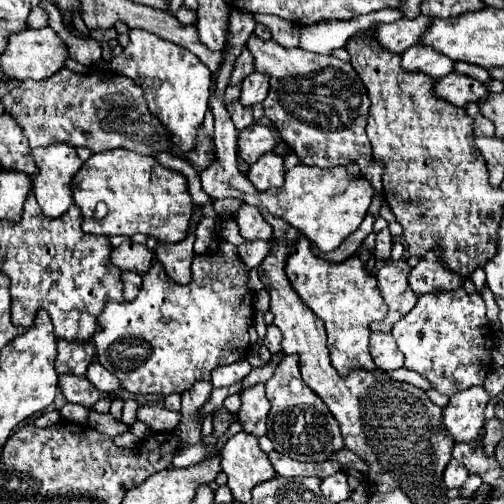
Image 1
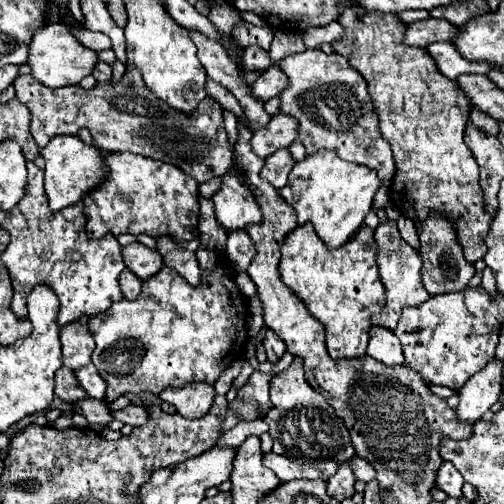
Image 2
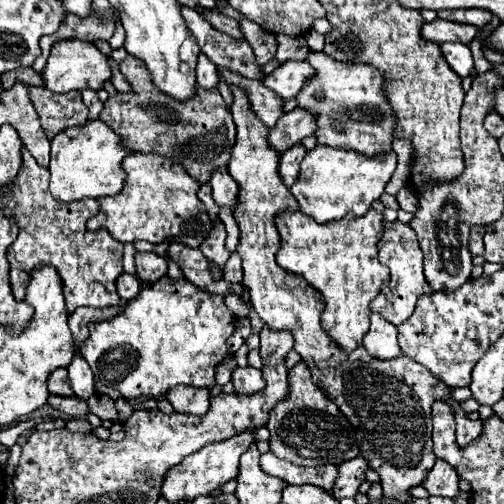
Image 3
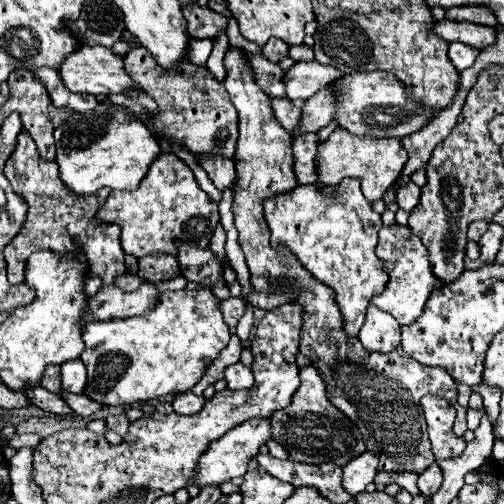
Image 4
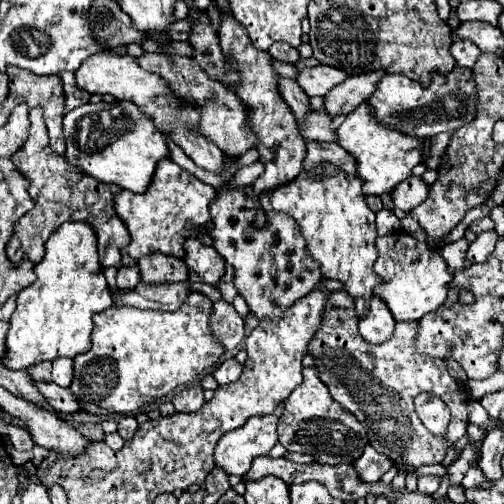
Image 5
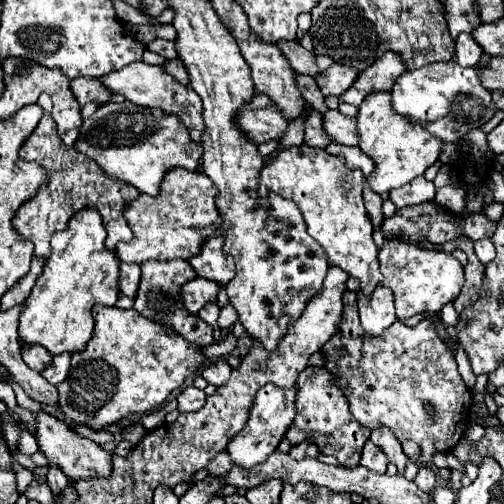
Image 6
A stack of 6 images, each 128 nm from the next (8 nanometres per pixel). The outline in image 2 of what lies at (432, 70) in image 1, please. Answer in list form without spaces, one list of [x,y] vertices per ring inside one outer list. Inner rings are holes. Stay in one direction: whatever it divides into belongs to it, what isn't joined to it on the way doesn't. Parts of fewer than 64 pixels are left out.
[[[450,42],[430,44],[428,52],[434,56],[438,70],[452,80],[462,74],[470,74],[470,72],[488,74],[488,70],[496,68],[494,64],[472,64],[470,60],[464,60],[464,56],[460,56],[460,52],[456,52],[456,48],[452,48]]]

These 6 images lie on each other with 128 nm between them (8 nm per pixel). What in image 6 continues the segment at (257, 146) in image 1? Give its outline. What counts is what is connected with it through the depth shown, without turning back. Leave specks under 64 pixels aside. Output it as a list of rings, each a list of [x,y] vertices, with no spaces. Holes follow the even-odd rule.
[[[386,52],[382,58],[378,58],[370,68],[366,68],[360,78],[354,82],[354,86],[340,96],[340,102],[348,102],[354,106],[360,106],[362,100],[380,90],[390,90],[392,84],[406,72],[404,60],[400,60],[398,54]]]

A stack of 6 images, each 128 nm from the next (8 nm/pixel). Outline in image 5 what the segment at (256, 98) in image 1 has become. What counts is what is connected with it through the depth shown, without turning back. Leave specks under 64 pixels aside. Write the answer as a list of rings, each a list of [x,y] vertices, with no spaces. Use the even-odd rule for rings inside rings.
[[[316,66],[316,68],[304,68],[296,82],[302,86],[302,90],[308,96],[324,96],[326,92],[330,92],[334,86],[338,86],[340,82],[344,82],[348,78],[346,72],[332,68],[332,66]]]

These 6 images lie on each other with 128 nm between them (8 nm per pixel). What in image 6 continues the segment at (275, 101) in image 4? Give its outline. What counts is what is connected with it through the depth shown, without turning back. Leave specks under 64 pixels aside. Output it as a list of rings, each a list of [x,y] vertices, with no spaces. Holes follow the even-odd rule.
[[[328,110],[324,114],[324,130],[338,144],[358,146],[360,136],[356,136],[356,120],[342,116],[338,110]]]

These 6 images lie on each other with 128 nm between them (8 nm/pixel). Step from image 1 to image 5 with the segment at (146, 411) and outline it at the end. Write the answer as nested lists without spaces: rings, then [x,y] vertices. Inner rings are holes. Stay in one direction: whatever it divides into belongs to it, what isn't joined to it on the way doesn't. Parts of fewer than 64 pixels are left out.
[[[34,382],[36,388],[40,388],[40,394],[46,398],[46,402],[62,414],[70,414],[70,412],[78,412],[78,402],[72,398],[72,392],[68,388],[60,388],[58,384],[50,382],[50,384],[40,384]]]

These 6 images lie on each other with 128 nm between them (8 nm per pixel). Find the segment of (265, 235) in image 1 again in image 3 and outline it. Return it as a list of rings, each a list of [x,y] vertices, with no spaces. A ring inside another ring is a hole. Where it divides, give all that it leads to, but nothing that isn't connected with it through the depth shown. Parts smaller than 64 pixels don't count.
[[[218,168],[216,172],[212,172],[212,180],[210,180],[210,186],[212,186],[212,196],[214,196],[214,202],[218,206],[228,206],[232,208],[236,204],[236,198],[238,198],[238,184],[232,180],[232,176],[228,174],[228,168]]]

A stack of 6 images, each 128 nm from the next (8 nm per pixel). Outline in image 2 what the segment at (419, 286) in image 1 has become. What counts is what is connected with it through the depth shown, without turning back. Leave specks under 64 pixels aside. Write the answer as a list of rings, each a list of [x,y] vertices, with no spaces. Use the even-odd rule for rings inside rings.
[[[432,212],[432,216],[428,216],[428,220],[424,220],[424,224],[416,224],[416,230],[418,230],[420,244],[422,244],[420,254],[424,260],[422,282],[424,282],[424,288],[428,290],[428,294],[434,296],[434,294],[464,290],[468,286],[470,278],[476,274],[476,270],[474,270],[474,264],[464,260],[464,254],[460,250],[460,244],[456,240],[456,230],[452,228],[452,224],[448,220],[444,220],[444,216],[436,216]]]

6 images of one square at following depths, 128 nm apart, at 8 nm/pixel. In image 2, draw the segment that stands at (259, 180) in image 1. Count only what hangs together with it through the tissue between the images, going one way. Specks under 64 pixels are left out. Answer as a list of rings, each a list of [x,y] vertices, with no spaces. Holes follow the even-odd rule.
[[[284,148],[280,152],[274,152],[274,156],[268,156],[266,158],[266,164],[260,172],[262,178],[266,178],[274,188],[284,188],[286,180],[288,180],[288,174],[292,170],[292,166],[296,164],[296,160],[292,158],[290,150]]]

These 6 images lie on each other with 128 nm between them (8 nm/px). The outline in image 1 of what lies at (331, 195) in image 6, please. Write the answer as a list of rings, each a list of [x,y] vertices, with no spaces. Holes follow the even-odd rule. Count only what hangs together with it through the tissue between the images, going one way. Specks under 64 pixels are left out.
[[[300,236],[286,258],[284,272],[300,300],[324,320],[332,366],[338,370],[338,374],[346,376],[354,368],[378,370],[368,352],[368,326],[370,322],[382,320],[386,316],[386,304],[380,296],[376,276],[366,270],[360,254],[354,254],[344,262],[328,262],[312,252],[310,240],[306,236]]]

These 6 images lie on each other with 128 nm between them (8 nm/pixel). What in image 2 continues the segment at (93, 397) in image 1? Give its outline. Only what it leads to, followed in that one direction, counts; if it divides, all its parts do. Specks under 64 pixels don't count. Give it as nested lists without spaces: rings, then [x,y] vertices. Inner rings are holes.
[[[60,368],[56,372],[56,378],[54,378],[56,386],[54,386],[54,394],[66,402],[76,402],[76,400],[82,400],[86,398],[86,392],[80,388],[74,372],[70,368]]]

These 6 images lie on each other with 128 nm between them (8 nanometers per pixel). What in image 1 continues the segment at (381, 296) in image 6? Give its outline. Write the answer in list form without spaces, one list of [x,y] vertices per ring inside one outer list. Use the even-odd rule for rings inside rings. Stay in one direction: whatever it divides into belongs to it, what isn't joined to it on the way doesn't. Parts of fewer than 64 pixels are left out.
[[[372,332],[370,334],[370,354],[376,362],[376,366],[384,372],[398,370],[404,366],[404,354],[400,352],[396,340],[392,334],[384,332]]]

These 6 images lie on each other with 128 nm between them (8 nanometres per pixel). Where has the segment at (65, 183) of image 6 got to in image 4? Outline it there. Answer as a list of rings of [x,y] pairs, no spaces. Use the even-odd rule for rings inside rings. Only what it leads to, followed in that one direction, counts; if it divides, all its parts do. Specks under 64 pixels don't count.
[[[22,130],[18,134],[18,144],[10,160],[6,162],[6,178],[10,180],[16,194],[20,194],[28,202],[28,218],[22,226],[22,230],[14,236],[14,240],[4,248],[4,260],[8,264],[8,280],[10,284],[22,284],[24,282],[24,264],[26,256],[34,254],[36,250],[50,248],[54,252],[66,254],[76,252],[74,240],[82,246],[90,274],[86,276],[86,294],[94,296],[98,288],[102,286],[102,280],[106,284],[114,284],[114,278],[126,272],[124,266],[124,252],[120,246],[120,226],[118,224],[104,224],[96,218],[96,212],[100,208],[98,196],[72,196],[68,188],[64,188],[56,162],[44,160],[36,148],[36,142],[32,136]]]

